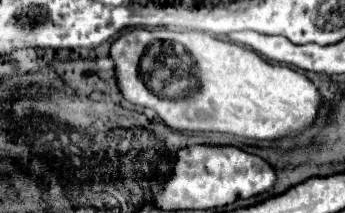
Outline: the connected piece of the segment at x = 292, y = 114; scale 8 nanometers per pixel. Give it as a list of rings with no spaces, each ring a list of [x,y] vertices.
[[[136,27],[112,41],[110,59],[116,65],[116,85],[122,97],[130,103],[154,109],[166,125],[178,131],[218,131],[256,141],[278,141],[296,137],[300,129],[314,121],[320,107],[320,95],[306,75],[284,65],[266,63],[250,49],[232,41],[210,37],[202,31]]]

